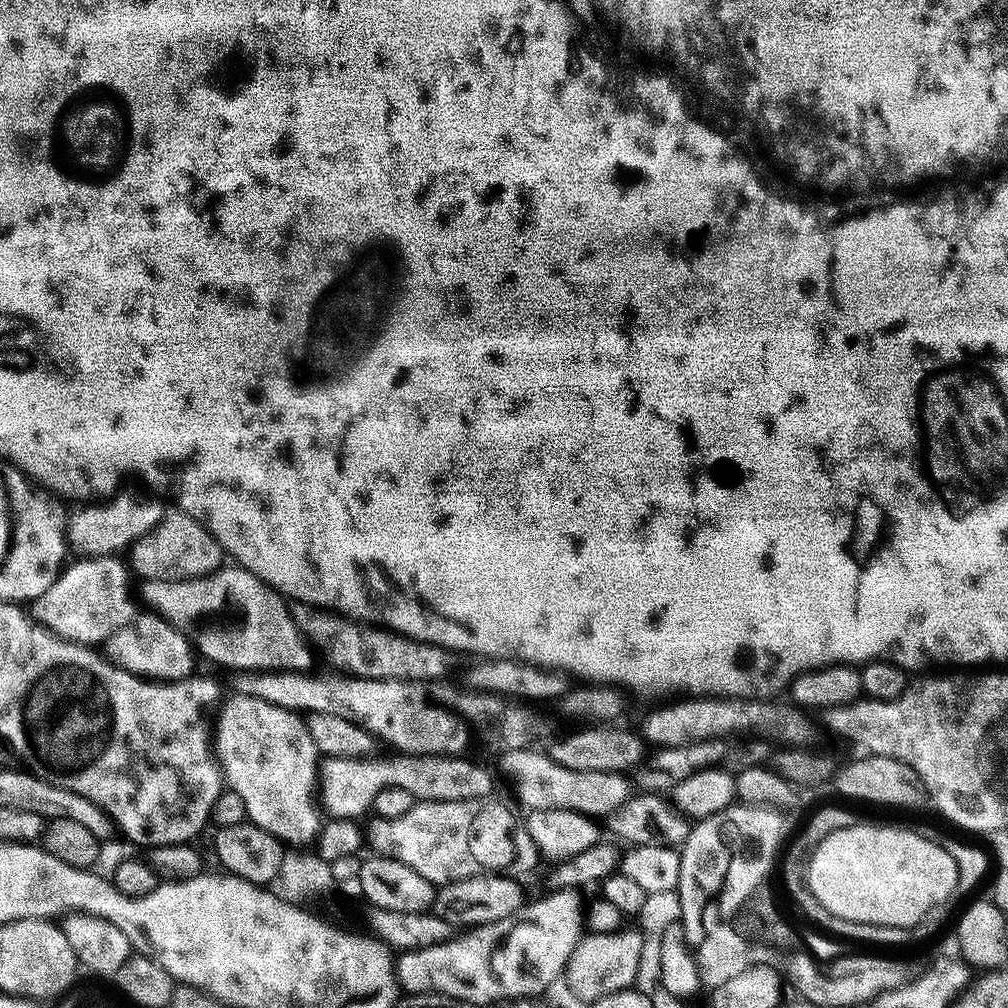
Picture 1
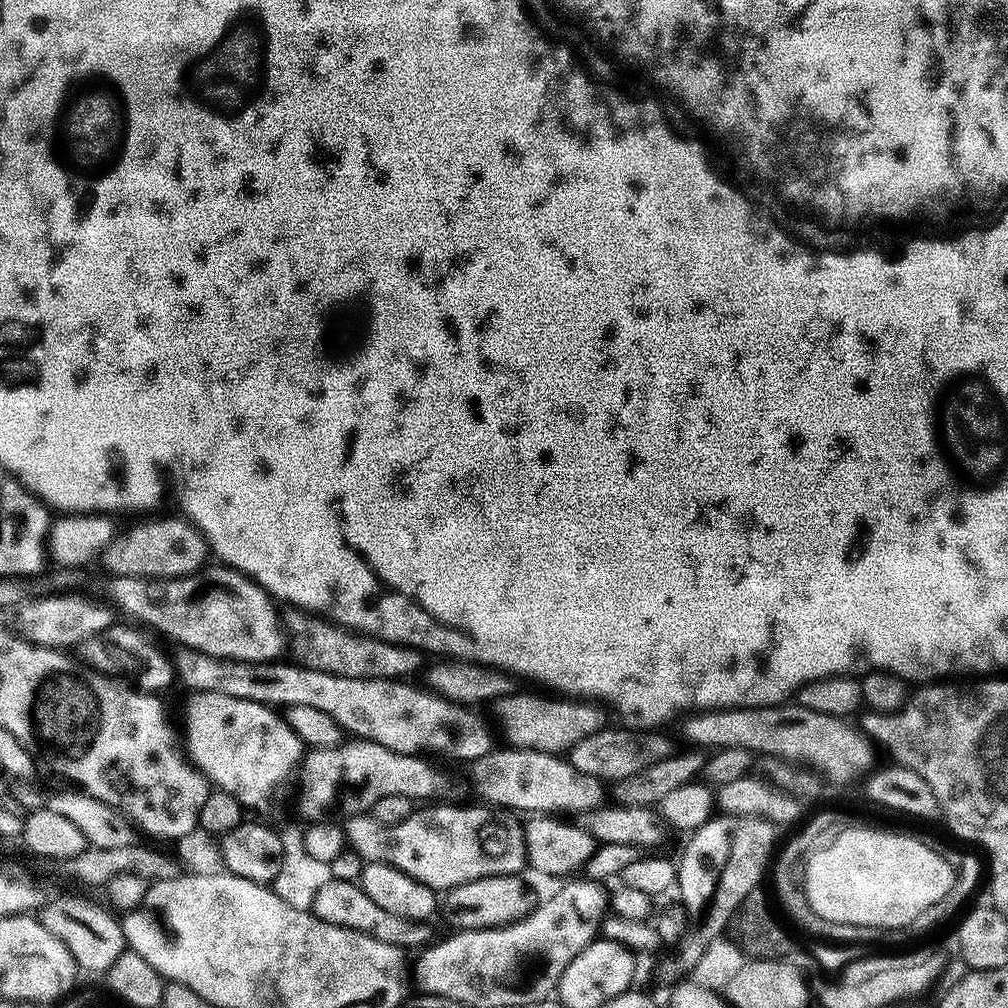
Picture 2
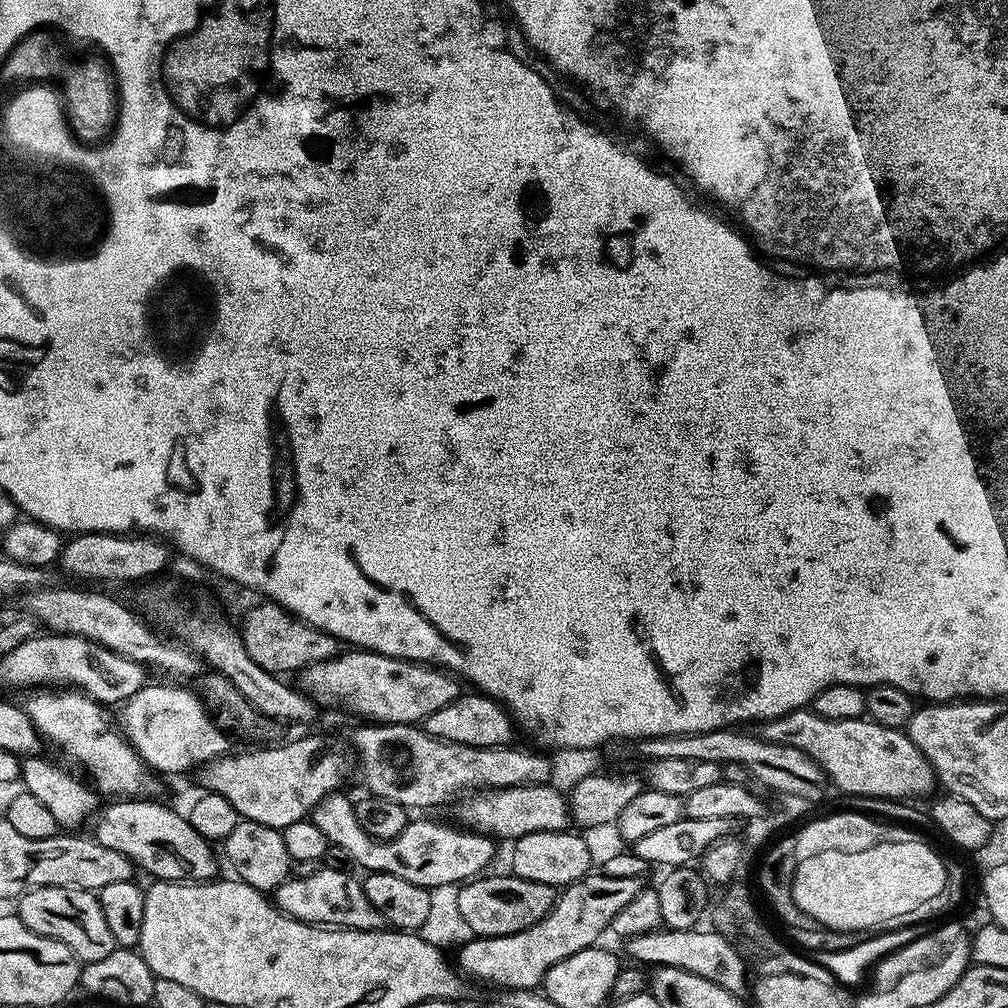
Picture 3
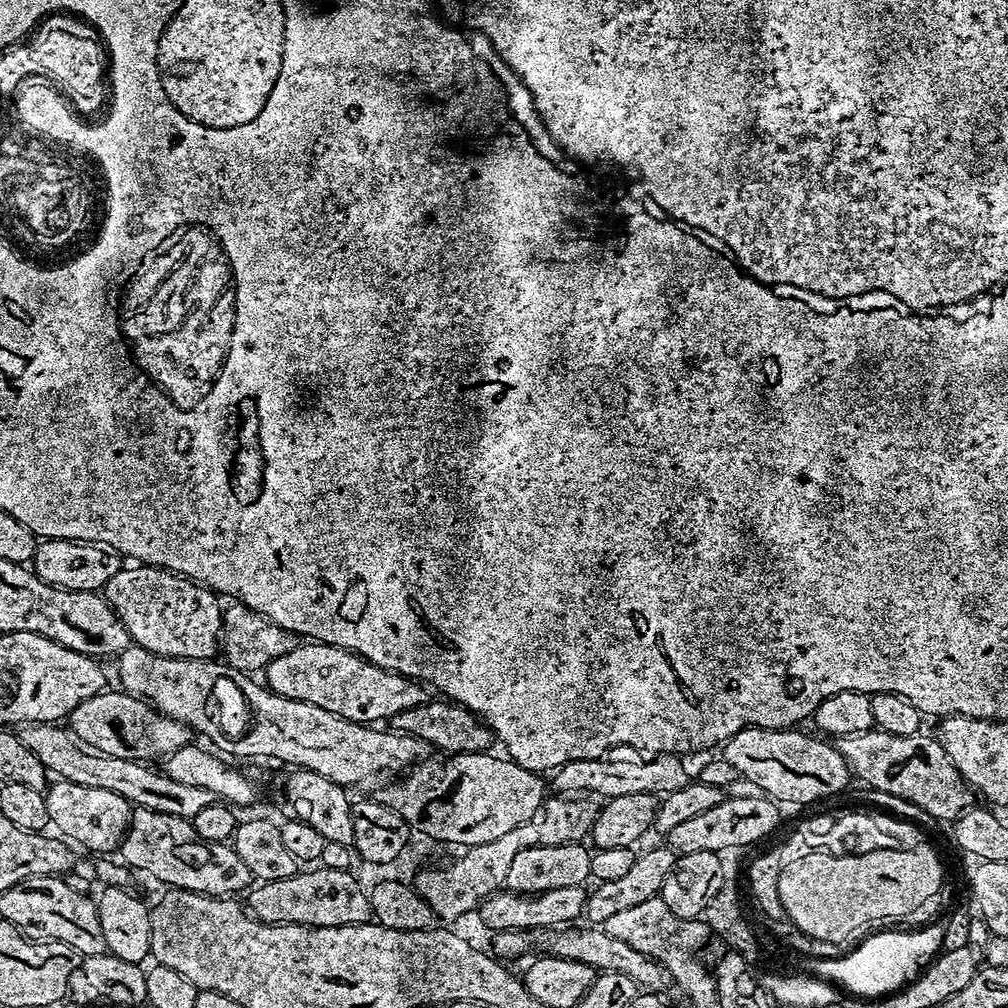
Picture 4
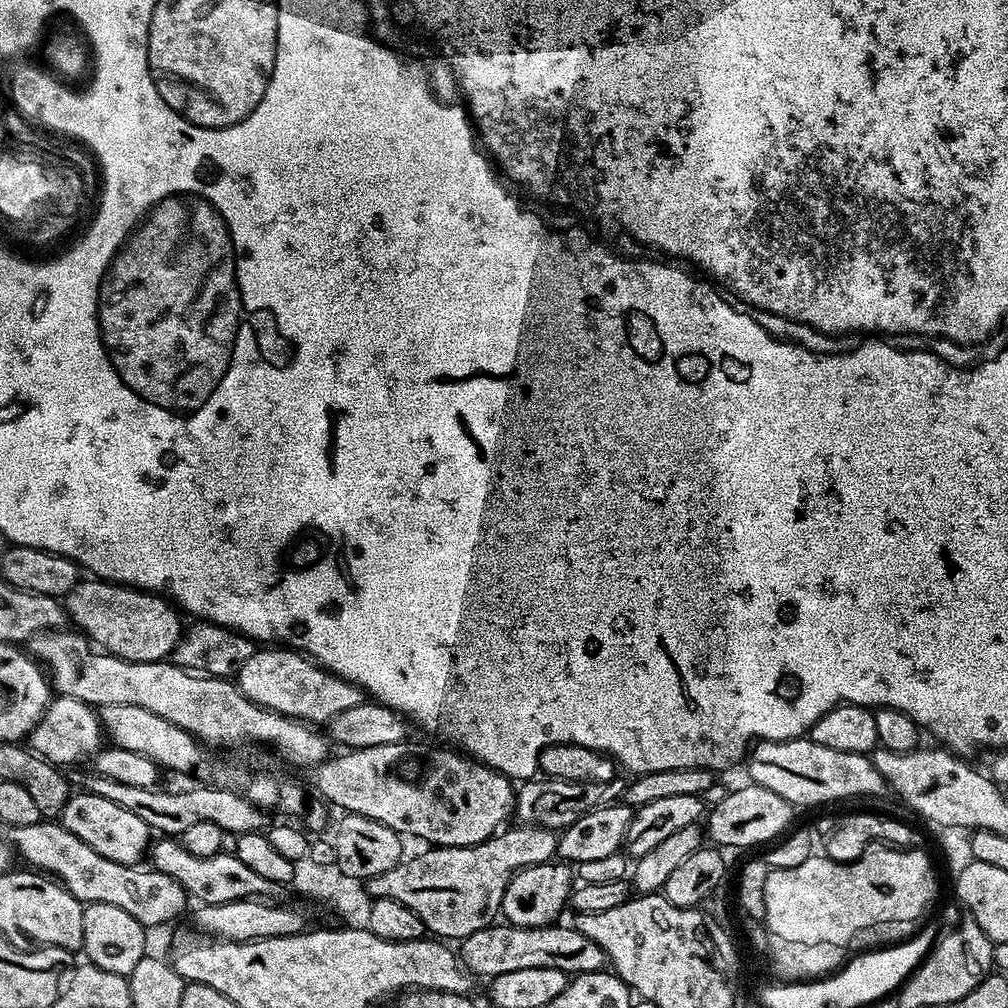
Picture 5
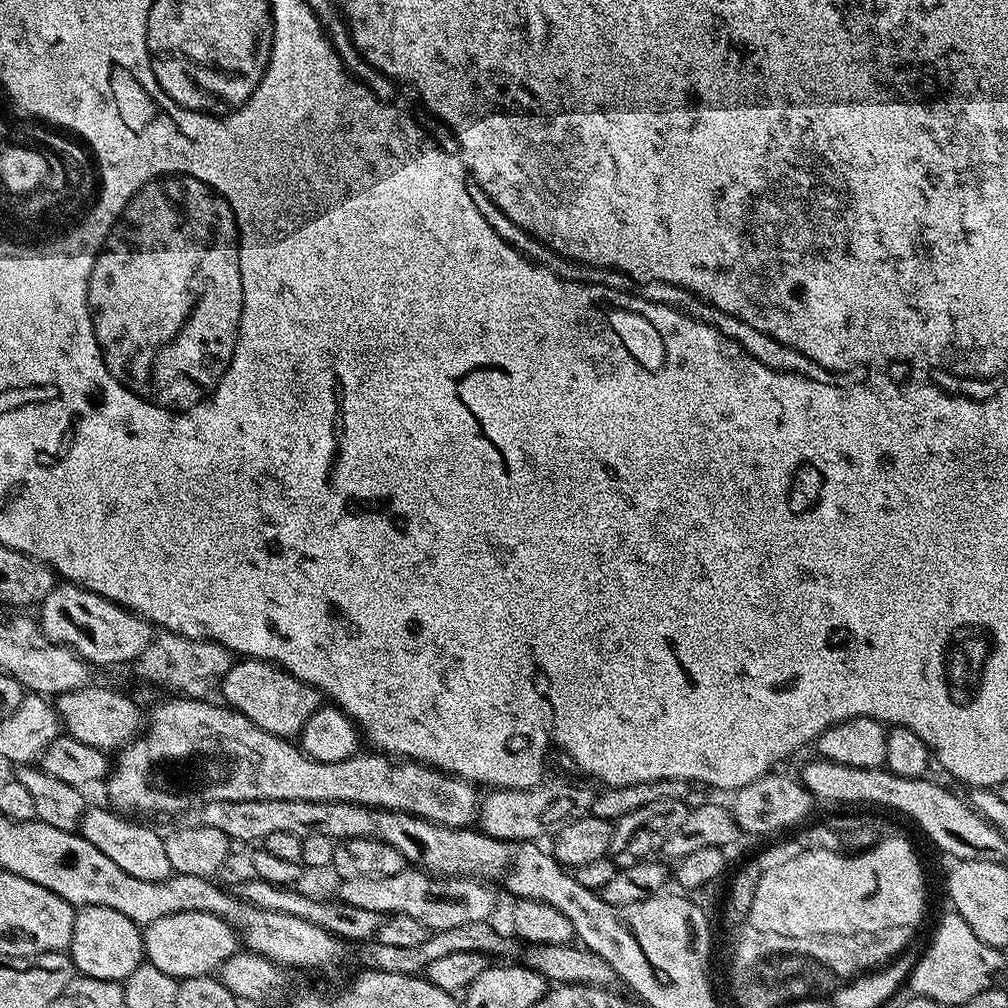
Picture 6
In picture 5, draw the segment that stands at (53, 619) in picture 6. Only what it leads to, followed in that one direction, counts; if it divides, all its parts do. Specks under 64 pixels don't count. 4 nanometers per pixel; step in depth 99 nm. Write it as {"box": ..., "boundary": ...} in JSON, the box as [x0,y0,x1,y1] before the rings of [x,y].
{"box":[62,579,186,662],"boundary":[[[81,579],[68,592],[67,596],[63,597],[62,603],[66,609],[67,619],[71,623],[73,620],[77,624],[73,625],[83,635],[87,636],[93,645],[99,646],[112,656],[130,662],[167,661],[186,629],[185,621],[180,621],[180,616],[182,617],[181,609],[171,599],[142,588],[130,588],[126,584],[116,584],[113,580]]]}

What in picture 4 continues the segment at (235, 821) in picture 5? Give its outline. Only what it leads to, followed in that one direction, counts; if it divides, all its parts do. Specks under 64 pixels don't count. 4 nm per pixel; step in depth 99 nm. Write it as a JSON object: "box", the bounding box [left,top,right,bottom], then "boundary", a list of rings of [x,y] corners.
{"box":[18,723,217,821],"boundary":[[[59,723],[29,724],[19,729],[18,735],[23,745],[38,757],[38,762],[53,777],[74,782],[78,786],[94,786],[97,790],[114,790],[122,794],[129,804],[137,808],[157,811],[158,814],[174,815],[183,820],[193,821],[195,816],[211,804],[217,803],[217,796],[202,786],[185,786],[174,782],[163,771],[154,769],[147,763],[126,758],[103,756],[95,750],[85,750],[78,746],[75,737]]]}

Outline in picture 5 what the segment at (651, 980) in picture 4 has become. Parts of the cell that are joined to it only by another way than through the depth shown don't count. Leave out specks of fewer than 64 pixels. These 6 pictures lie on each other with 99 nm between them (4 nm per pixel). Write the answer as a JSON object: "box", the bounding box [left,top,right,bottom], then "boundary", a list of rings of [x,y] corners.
{"box":[458,922,606,978],"boundary":[[[493,922],[482,930],[474,930],[458,948],[458,955],[473,977],[491,978],[498,974],[510,974],[510,970],[534,970],[549,968],[562,970],[572,976],[584,972],[598,972],[605,967],[606,953],[588,932],[579,932],[564,922],[523,928],[507,922]]]}

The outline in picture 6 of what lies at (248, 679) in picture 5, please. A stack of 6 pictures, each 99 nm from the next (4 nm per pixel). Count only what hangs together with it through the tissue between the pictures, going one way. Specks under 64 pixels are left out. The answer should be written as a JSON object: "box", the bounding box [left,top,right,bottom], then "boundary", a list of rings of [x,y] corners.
{"box":[218,659,322,740],"boundary":[[[237,659],[222,678],[218,692],[224,695],[223,703],[238,712],[247,724],[253,724],[259,732],[275,740],[291,737],[294,726],[298,726],[306,714],[314,714],[314,710],[322,706],[319,690],[266,660]]]}

